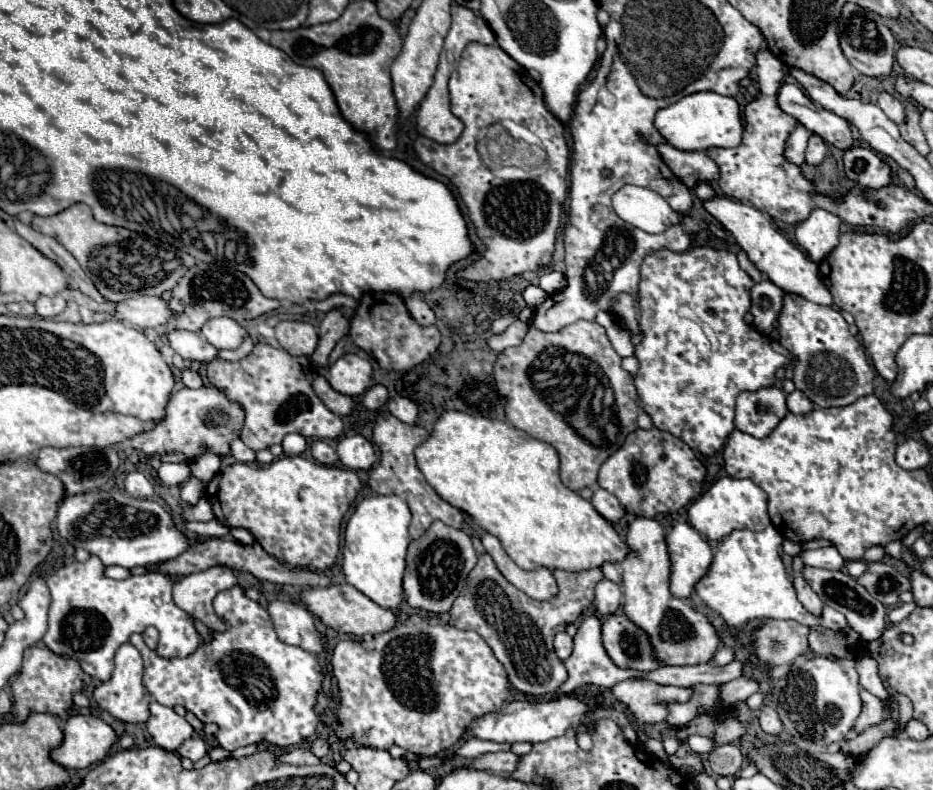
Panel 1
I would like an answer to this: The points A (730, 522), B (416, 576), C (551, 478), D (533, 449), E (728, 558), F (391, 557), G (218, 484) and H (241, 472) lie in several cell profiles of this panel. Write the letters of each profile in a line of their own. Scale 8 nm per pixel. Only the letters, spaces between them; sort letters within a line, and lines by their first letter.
A
B
C D
E
F
G H

